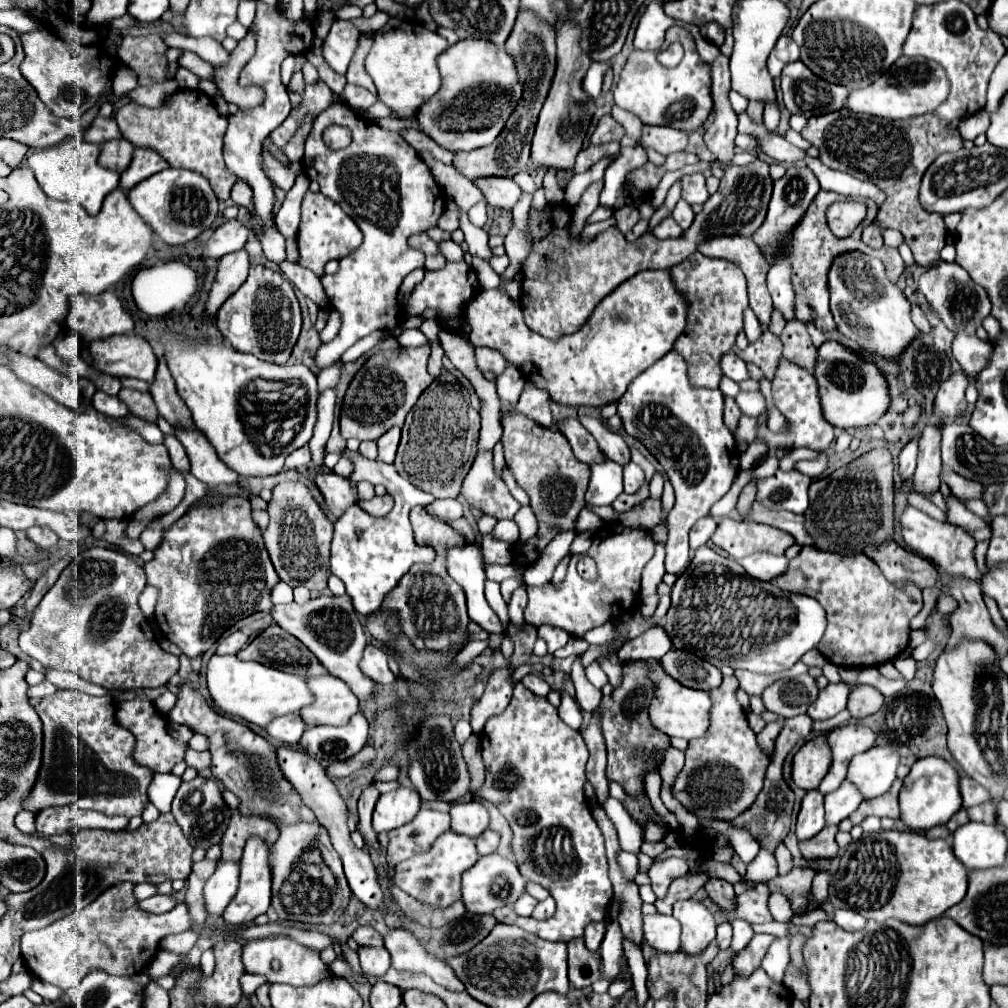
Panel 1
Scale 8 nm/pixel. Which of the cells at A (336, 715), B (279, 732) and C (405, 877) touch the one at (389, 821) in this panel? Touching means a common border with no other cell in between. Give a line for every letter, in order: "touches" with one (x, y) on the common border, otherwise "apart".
A: apart
B: apart
C: apart

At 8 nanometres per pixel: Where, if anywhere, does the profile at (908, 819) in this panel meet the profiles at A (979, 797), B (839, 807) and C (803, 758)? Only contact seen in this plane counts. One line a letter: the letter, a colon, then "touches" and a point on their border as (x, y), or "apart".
A: touches (959, 792)
B: apart
C: apart

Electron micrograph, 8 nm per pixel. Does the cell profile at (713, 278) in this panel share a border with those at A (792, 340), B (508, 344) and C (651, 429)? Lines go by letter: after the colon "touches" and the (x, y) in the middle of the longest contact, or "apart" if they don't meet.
A: apart
B: touches (686, 303)
C: touches (687, 373)

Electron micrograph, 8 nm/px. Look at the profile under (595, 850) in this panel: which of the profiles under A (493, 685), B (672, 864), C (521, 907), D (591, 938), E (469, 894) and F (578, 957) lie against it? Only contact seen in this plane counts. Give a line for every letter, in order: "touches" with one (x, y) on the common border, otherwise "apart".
A: touches (501, 711)
B: apart
C: touches (519, 914)
D: touches (591, 921)
E: touches (519, 869)
F: touches (574, 938)

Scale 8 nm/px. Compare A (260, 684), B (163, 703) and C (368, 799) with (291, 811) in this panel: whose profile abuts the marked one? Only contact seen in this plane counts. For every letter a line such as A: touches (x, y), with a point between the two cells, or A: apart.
A: touches (224, 714)
B: touches (173, 706)
C: apart

